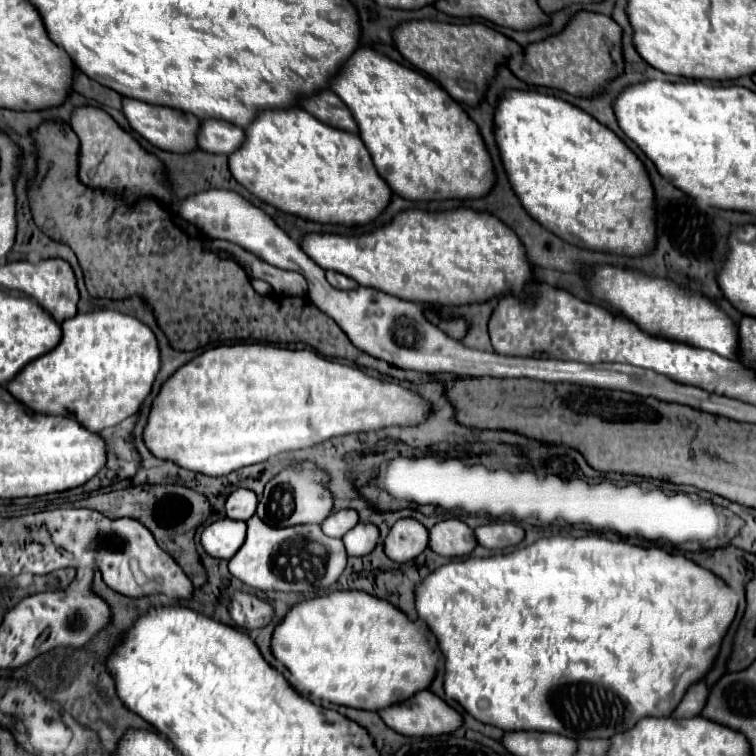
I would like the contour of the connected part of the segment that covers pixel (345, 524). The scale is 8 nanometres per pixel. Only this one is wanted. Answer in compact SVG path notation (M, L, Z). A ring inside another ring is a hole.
M335 510L331 512L323 522L321 522L321 530L331 536L331 538L341 538L347 530L351 530L355 524L359 522L359 516L355 510Z

